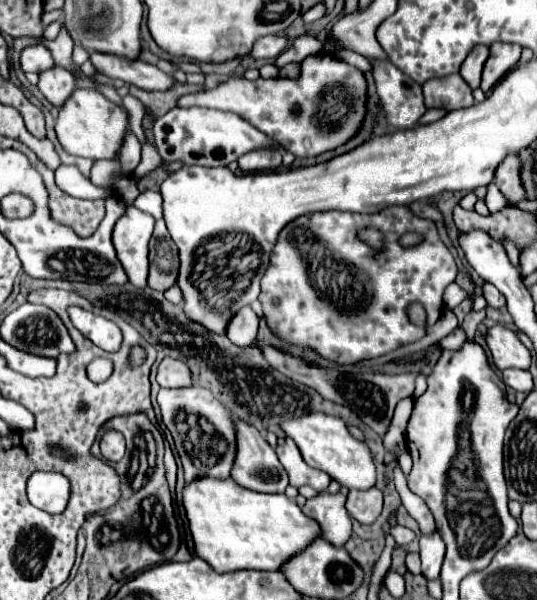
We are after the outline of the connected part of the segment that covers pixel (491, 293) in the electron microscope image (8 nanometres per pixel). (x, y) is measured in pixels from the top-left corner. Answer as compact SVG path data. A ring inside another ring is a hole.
M485 284L485 286L483 286L483 296L485 296L487 304L493 306L493 308L503 308L503 306L505 306L503 294L501 294L493 284Z

